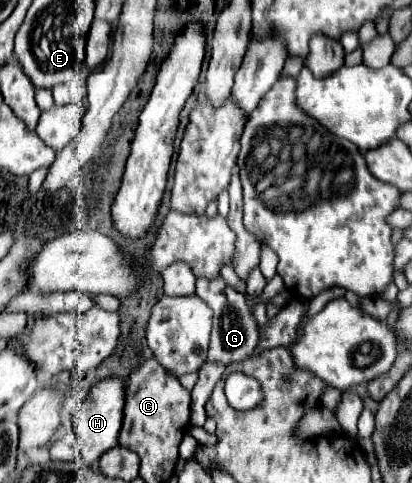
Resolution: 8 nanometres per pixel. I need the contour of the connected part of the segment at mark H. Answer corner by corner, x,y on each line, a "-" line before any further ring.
103,379
91,389
89,397
73,413
73,431
77,435
79,445
83,447
83,463
95,463
105,451
117,447
123,399
125,399
125,383
119,379

